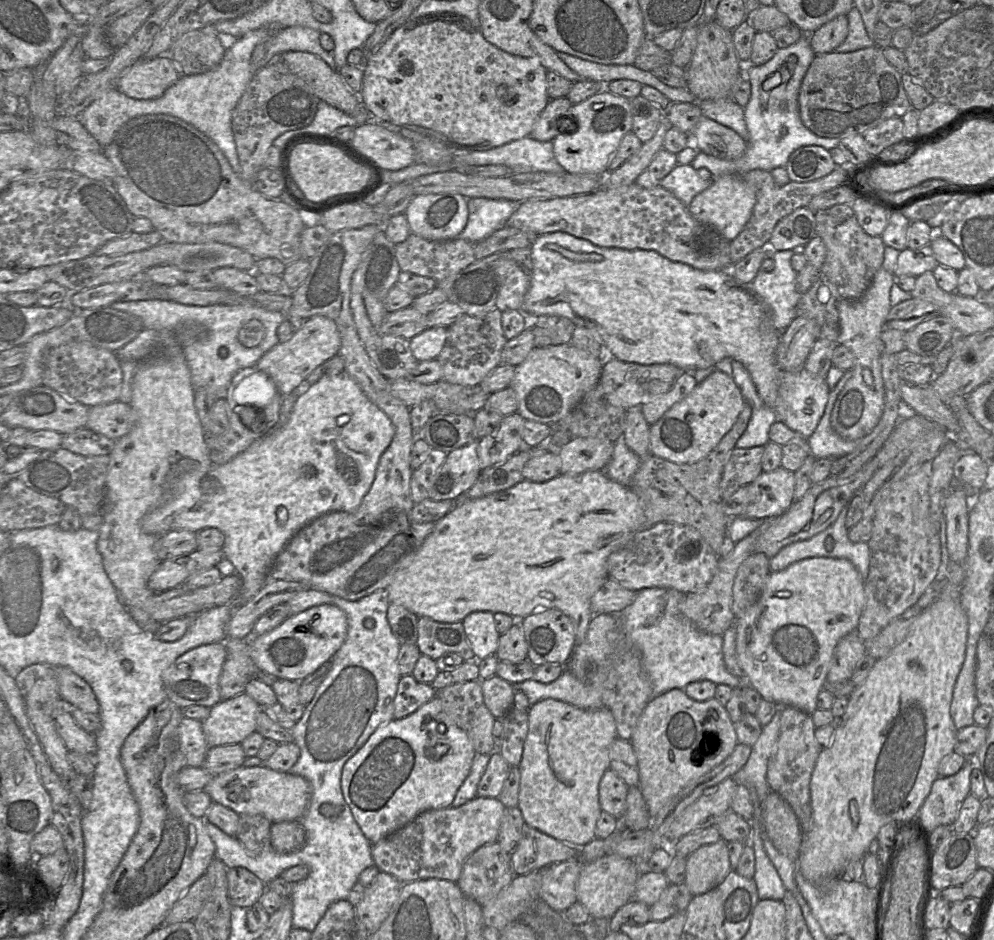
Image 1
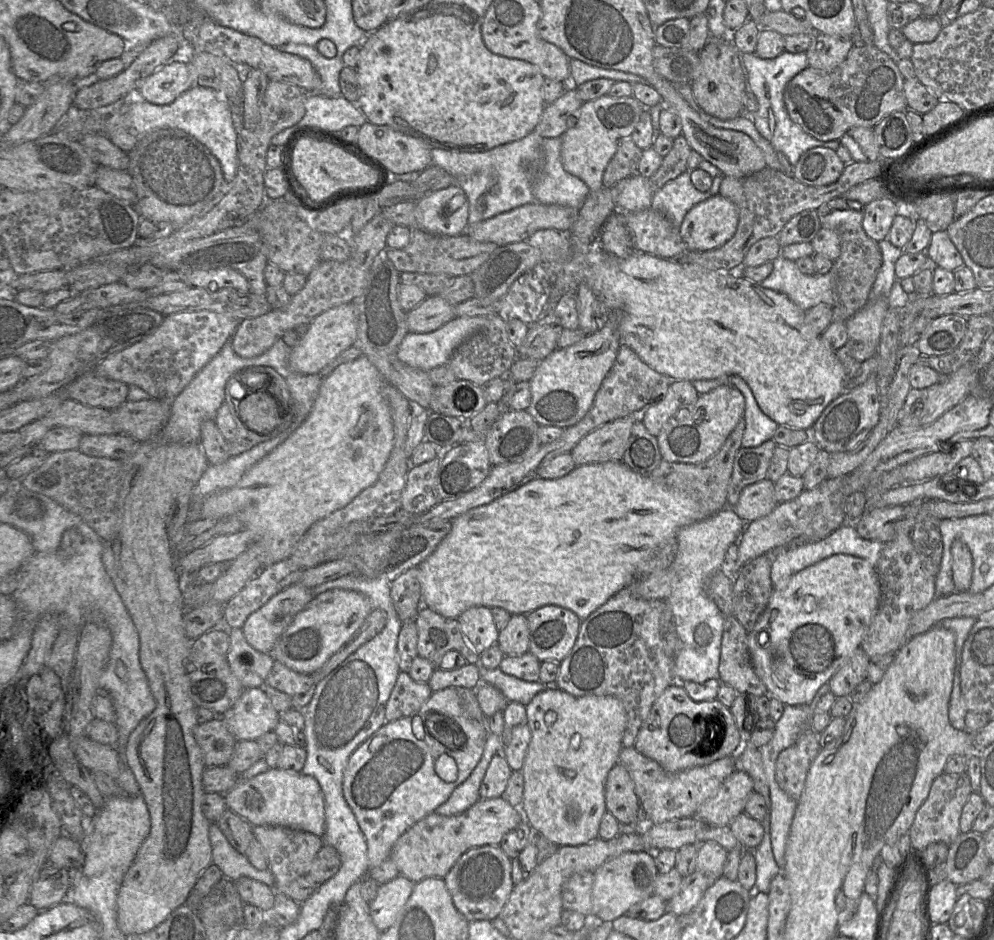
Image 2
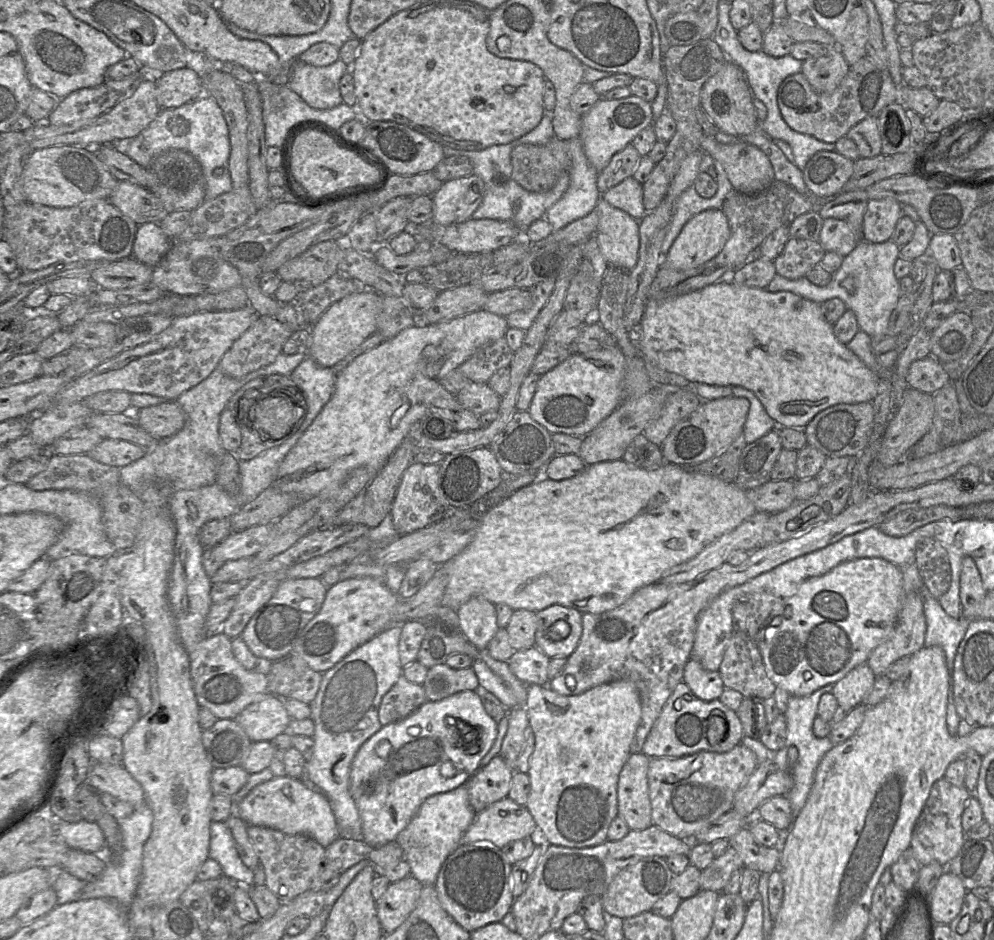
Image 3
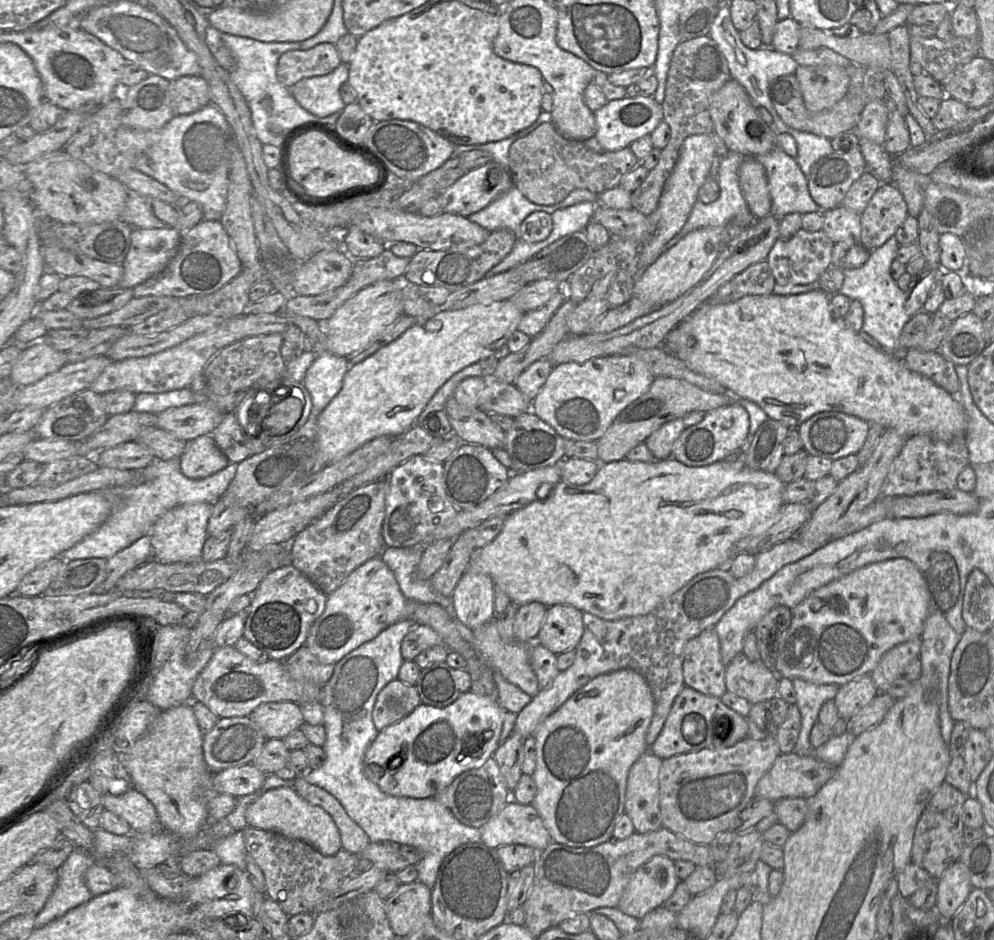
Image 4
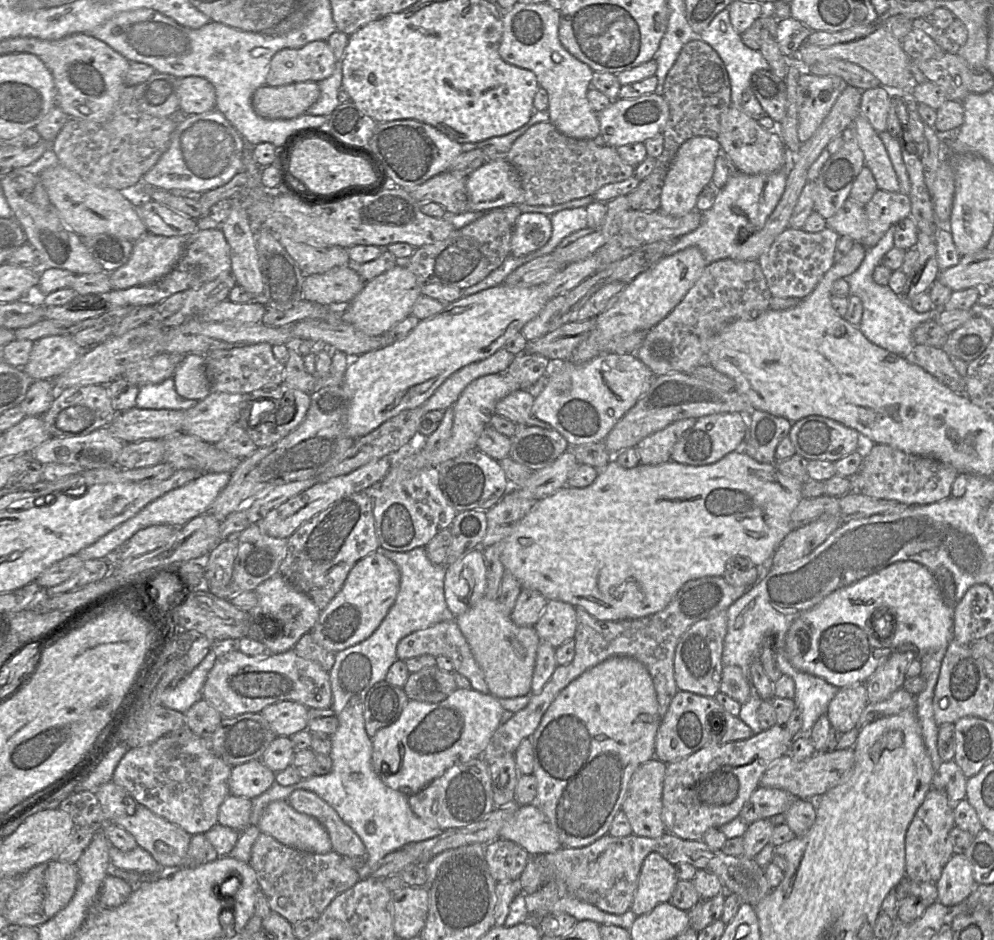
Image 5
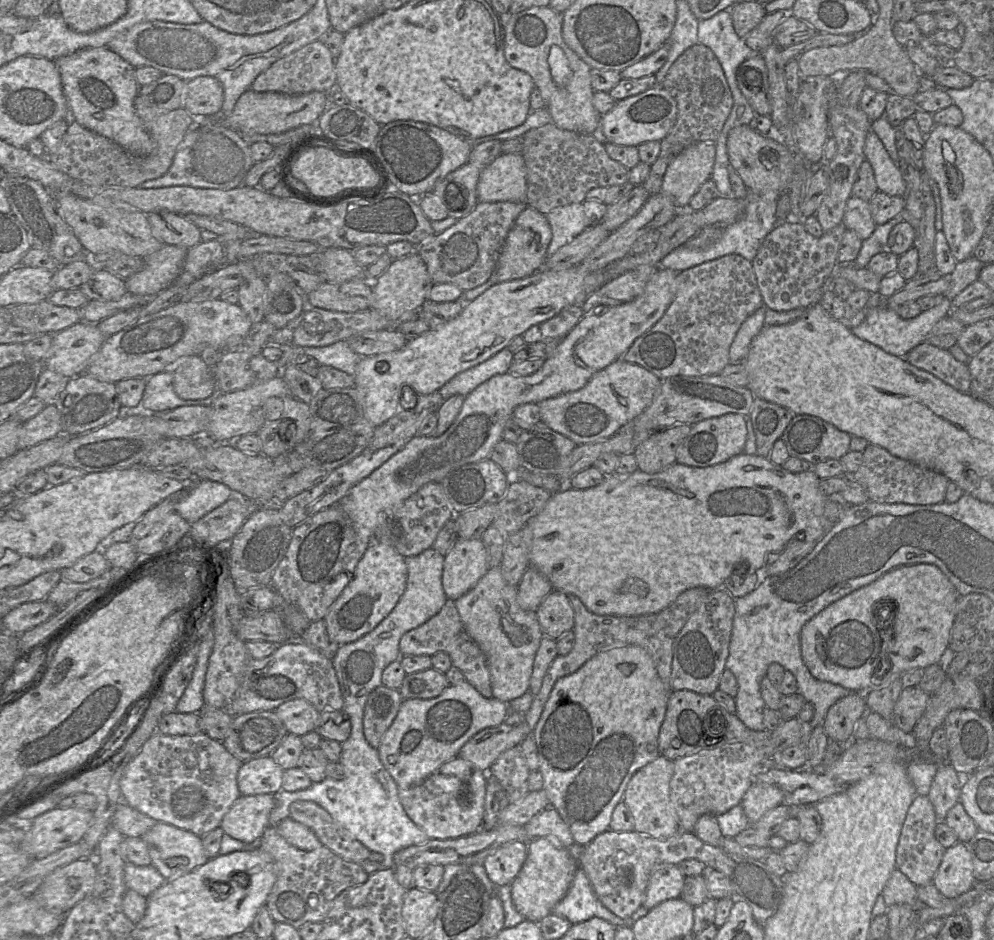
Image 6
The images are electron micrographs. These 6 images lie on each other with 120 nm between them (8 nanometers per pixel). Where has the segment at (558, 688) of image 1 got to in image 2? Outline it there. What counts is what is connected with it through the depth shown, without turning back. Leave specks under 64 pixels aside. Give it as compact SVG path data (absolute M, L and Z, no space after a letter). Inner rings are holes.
M479 660L475 664L478 666L481 682L498 688L508 702L515 701L526 706L539 692L549 688L557 688L554 683L529 682L516 678L502 672L499 667L487 669Z

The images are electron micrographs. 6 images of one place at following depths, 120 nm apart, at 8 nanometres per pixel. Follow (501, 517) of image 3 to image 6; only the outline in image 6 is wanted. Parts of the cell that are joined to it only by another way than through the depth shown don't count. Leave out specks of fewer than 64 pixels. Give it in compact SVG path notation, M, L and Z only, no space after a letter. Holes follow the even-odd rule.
M744 452L708 467L675 462L655 474L638 469L628 476L614 473L598 486L584 490L565 486L552 494L543 510L526 524L533 534L530 566L549 580L553 590L577 596L596 615L657 614L688 589L722 588L740 564L763 575L769 557L793 540L819 542L827 533L824 509L828 500L812 469L792 473L766 457Z

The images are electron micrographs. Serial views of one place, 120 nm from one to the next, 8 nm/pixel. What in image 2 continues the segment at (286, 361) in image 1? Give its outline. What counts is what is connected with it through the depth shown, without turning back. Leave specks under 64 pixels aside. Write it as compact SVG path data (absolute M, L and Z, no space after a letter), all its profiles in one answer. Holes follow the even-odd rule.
M353 303L330 308L316 316L309 324L307 333L291 348L288 358L289 370L303 375L318 374L341 352L357 341L357 321Z

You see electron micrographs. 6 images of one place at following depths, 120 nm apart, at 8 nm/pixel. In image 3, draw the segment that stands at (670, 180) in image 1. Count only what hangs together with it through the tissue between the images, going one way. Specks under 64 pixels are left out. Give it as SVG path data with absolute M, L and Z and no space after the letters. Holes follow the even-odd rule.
M715 160L713 165L717 172L716 194L712 198L703 198L692 185L677 198L671 223L662 243L663 256L669 253L681 230L693 216L709 209L721 209L725 198L733 190L723 166Z

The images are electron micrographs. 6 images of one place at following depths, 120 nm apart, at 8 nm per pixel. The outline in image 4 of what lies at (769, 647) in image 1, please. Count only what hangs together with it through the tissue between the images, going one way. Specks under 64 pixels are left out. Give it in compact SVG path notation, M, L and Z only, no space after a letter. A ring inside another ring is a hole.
M888 559L863 566L813 591L791 609L791 623L787 630L772 637L774 672L790 680L799 678L838 687L857 677L870 675L887 651L921 636L931 607L932 593L925 574L911 560Z

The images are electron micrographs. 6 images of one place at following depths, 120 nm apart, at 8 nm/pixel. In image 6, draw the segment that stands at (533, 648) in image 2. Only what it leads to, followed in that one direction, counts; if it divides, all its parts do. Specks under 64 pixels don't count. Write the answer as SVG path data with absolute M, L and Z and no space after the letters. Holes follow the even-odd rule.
M553 590L537 609L537 617L544 637L558 640L573 630L574 610L568 596Z

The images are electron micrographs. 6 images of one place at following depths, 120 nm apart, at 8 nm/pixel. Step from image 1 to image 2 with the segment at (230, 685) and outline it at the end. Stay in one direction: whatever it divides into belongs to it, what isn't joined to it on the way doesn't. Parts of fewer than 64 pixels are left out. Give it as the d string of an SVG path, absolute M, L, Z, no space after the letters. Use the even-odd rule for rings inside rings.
M242 628L229 629L228 634L230 646L227 659L232 673L244 689L263 686L273 667L273 658L251 647Z

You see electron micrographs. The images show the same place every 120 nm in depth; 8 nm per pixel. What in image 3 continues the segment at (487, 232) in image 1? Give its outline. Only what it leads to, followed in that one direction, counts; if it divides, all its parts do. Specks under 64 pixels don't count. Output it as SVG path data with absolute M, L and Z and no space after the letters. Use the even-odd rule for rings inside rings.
M546 112L540 123L527 134L507 144L493 145L483 150L462 150L444 147L444 156L466 156L472 163L473 173L482 179L485 186L483 200L470 218L511 221L520 231L521 237L530 224L544 217L548 209L556 203L569 186L569 173L562 171L555 185L546 192L530 192L523 189L512 176L511 152L522 144L544 145L555 135L551 114Z

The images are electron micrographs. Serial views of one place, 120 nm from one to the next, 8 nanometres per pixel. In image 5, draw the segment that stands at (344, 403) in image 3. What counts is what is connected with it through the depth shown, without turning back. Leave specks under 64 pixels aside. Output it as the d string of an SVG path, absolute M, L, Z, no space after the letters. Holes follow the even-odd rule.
M502 283L472 295L462 295L458 300L446 304L435 316L420 320L405 338L351 358L342 382L349 399L343 422L343 435L356 440L401 411L421 406L454 372L468 364L484 360L501 349L509 338L520 332L523 326L540 312L548 300L539 285L519 288Z

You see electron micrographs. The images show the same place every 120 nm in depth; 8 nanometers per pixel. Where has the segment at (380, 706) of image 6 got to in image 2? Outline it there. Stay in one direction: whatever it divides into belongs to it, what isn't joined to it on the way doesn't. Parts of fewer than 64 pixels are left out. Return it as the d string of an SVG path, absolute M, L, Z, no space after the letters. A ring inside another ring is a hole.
M400 671L386 704L386 722L415 714L432 693L428 683L416 682L407 672Z

